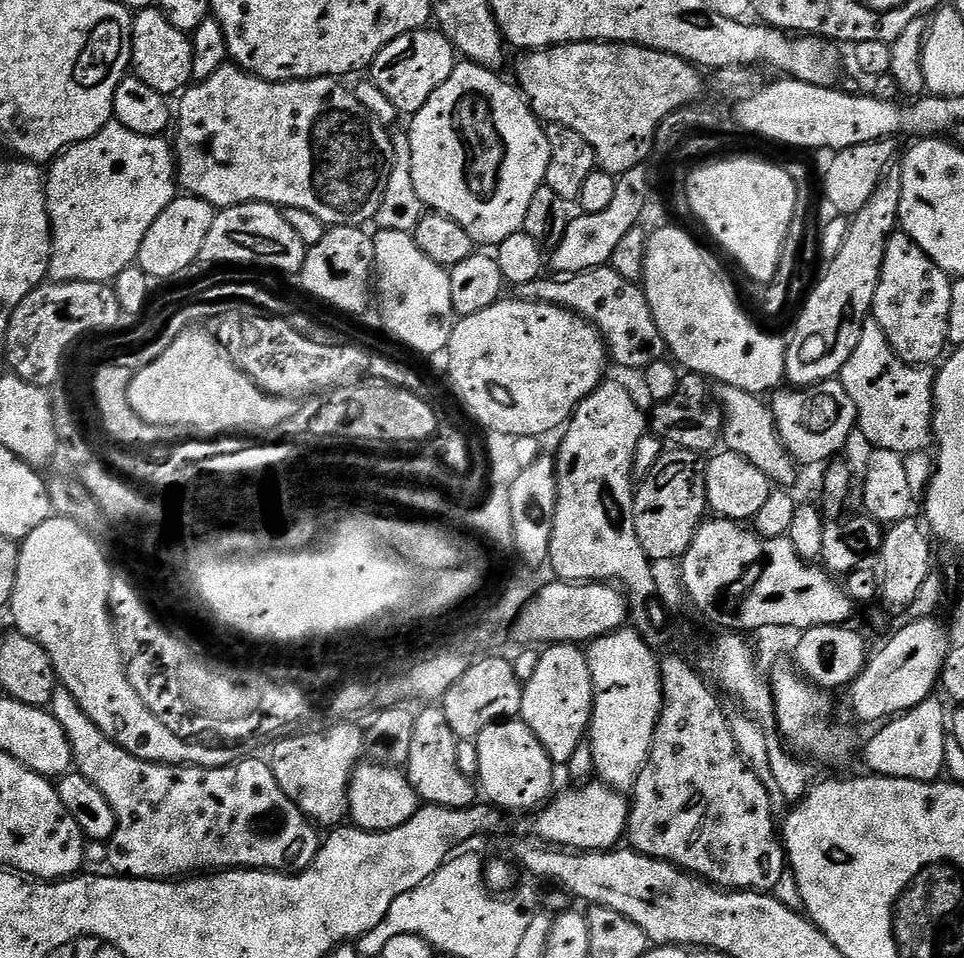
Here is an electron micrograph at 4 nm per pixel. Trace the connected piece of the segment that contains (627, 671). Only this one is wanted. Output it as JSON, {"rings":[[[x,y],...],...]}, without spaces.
{"rings":[[[621,630],[612,632],[609,636],[599,636],[597,640],[591,641],[586,648],[588,654],[588,665],[590,666],[590,678],[594,686],[594,702],[592,703],[592,727],[590,729],[590,744],[592,740],[592,764],[596,767],[596,772],[601,781],[607,784],[609,788],[615,788],[617,792],[624,794],[635,789],[636,780],[640,776],[640,772],[648,765],[648,755],[652,749],[652,739],[654,738],[654,730],[656,724],[660,720],[660,711],[662,710],[662,702],[664,701],[664,691],[660,685],[660,660],[655,656],[653,645],[641,638],[639,632],[635,630]]]}

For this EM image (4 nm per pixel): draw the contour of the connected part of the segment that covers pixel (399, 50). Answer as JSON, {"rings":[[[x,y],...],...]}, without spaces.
{"rings":[[[431,27],[419,28],[416,32],[407,32],[394,38],[394,42],[387,44],[377,54],[370,69],[370,79],[376,83],[378,90],[382,90],[382,94],[386,94],[386,98],[390,98],[390,102],[394,102],[397,113],[415,114],[418,110],[422,110],[422,106],[426,106],[426,102],[430,102],[430,94],[434,94],[434,90],[438,90],[438,86],[442,86],[442,82],[450,78],[457,63],[456,48],[444,37],[443,32],[433,30]]]}

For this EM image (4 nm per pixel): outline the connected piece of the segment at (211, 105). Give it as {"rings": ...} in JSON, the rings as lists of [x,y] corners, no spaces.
{"rings":[[[229,62],[210,78],[193,83],[184,89],[180,100],[180,112],[174,116],[174,155],[176,157],[176,175],[181,189],[189,196],[197,196],[210,202],[217,210],[233,208],[239,204],[274,204],[281,209],[297,208],[310,210],[314,218],[318,218],[325,226],[364,226],[375,221],[378,206],[382,206],[382,194],[386,194],[386,182],[390,182],[390,170],[394,150],[389,129],[375,120],[358,102],[355,91],[343,88],[339,79],[331,76],[319,76],[313,80],[263,80],[243,72],[235,64]]]}

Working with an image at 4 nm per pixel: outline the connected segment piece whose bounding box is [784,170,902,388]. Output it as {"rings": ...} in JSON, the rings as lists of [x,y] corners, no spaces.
{"rings":[[[889,170],[885,172],[880,180],[880,185],[874,190],[874,194],[870,198],[870,202],[866,202],[866,206],[862,206],[862,210],[858,210],[856,215],[851,217],[848,225],[848,233],[845,236],[845,241],[842,243],[842,248],[838,251],[838,256],[833,260],[827,261],[826,269],[820,276],[820,281],[812,288],[812,293],[804,300],[804,309],[800,312],[800,317],[796,320],[796,325],[792,328],[792,337],[787,337],[786,347],[784,349],[784,374],[787,383],[792,388],[808,388],[811,384],[820,384],[823,380],[837,379],[842,370],[842,366],[846,366],[846,362],[850,362],[850,358],[854,354],[855,348],[858,347],[858,338],[862,338],[862,326],[868,319],[874,302],[874,294],[878,290],[878,278],[882,274],[882,258],[886,258],[886,242],[892,236],[893,232],[897,231],[898,221],[900,218],[900,199],[902,198],[902,178],[899,171]]]}

